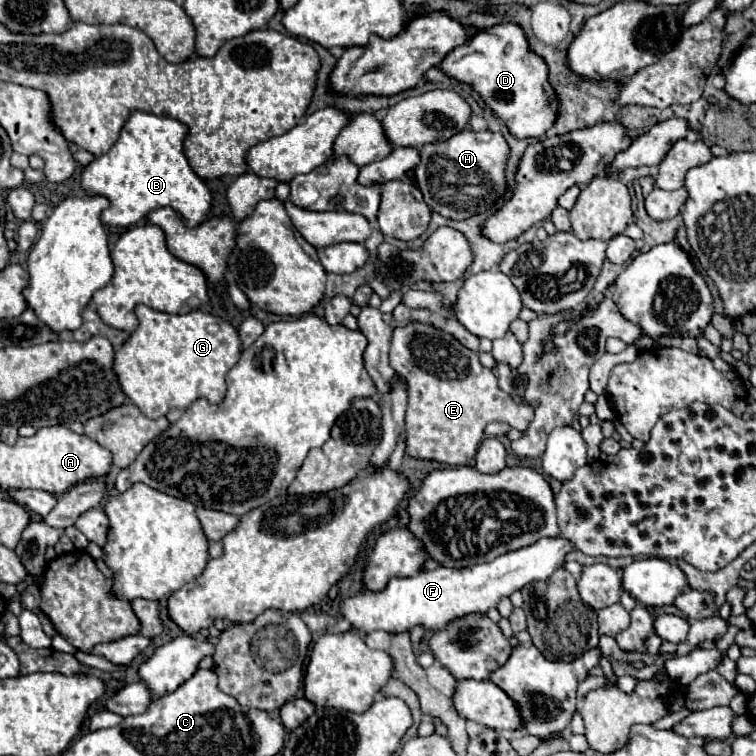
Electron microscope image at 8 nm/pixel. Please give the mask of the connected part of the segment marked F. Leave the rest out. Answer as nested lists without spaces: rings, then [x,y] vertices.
[[[561,536],[546,537],[530,547],[500,555],[490,563],[464,569],[438,567],[432,571],[420,571],[414,577],[392,579],[384,591],[362,591],[356,597],[346,599],[342,603],[342,615],[354,625],[354,629],[364,629],[366,633],[376,629],[402,633],[410,631],[414,625],[424,625],[424,629],[438,631],[462,615],[486,613],[490,607],[496,607],[502,597],[510,597],[516,589],[522,589],[532,581],[548,579],[558,565],[562,567],[564,557],[574,549],[574,545]]]

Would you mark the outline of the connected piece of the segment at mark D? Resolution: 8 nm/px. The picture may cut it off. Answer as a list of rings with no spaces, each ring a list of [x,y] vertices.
[[[504,23],[504,25],[494,25],[490,29],[482,29],[478,31],[472,39],[468,39],[462,47],[456,47],[454,51],[450,51],[450,55],[446,55],[446,59],[440,63],[440,69],[462,83],[472,85],[472,89],[482,97],[482,101],[490,107],[490,111],[502,119],[508,127],[508,131],[516,137],[516,139],[528,139],[528,137],[542,137],[554,123],[556,117],[556,103],[548,101],[548,95],[544,91],[544,87],[548,85],[548,67],[544,63],[542,57],[538,57],[536,53],[530,51],[528,41],[524,31],[514,25],[514,23]]]

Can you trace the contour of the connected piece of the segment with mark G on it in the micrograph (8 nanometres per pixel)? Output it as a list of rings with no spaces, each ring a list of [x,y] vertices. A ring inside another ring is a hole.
[[[146,305],[134,307],[138,327],[130,333],[126,343],[114,355],[114,373],[118,375],[118,383],[124,395],[148,417],[158,419],[168,413],[168,409],[188,409],[196,399],[204,397],[210,403],[220,403],[226,393],[226,373],[236,365],[240,359],[242,347],[238,339],[238,331],[224,319],[214,317],[204,311],[190,311],[184,315],[168,315],[154,311]]]

